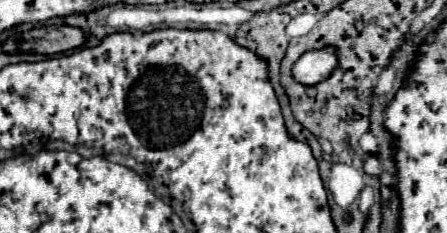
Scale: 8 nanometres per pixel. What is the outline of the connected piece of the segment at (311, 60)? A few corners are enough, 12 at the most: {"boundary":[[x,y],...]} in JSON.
{"boundary":[[338,49],[306,51],[292,67],[302,85],[328,79],[338,67]]}

